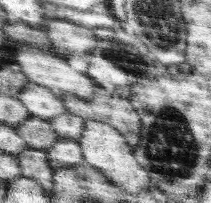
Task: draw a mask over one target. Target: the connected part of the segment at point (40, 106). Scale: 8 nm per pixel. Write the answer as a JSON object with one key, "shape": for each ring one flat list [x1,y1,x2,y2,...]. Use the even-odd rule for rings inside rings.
{"shape":[[29,82,25,89,20,89,16,96,25,105,31,115,40,117,44,120,53,119,61,113,67,113,67,108,61,100,61,96,56,95,56,91]]}

